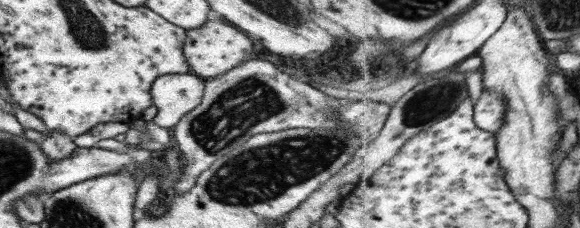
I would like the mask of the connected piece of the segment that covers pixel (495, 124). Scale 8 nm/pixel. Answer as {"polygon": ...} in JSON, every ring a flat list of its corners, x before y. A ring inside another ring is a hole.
{"polygon":[[486,90,475,104,475,124,497,134,506,123,508,104,500,92]]}

